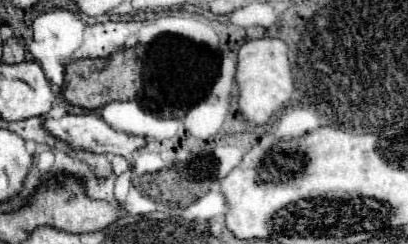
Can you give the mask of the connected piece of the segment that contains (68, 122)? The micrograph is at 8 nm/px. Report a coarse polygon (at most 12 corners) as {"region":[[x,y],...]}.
{"region":[[94,112],[44,118],[74,150],[128,156],[146,140],[110,128]]}

